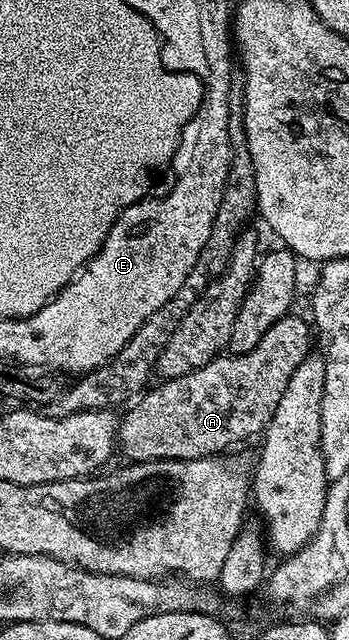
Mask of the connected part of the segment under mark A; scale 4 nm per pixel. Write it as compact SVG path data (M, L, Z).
M293 316L281 317L251 351L218 355L187 375L162 380L162 385L141 393L125 409L130 408L117 426L118 442L129 448L128 460L136 463L216 457L256 433L264 434L291 375L295 375L295 367L311 352L310 322Z

